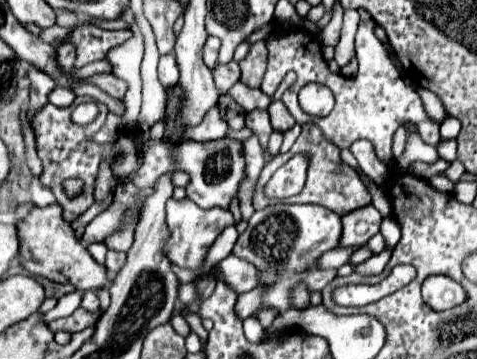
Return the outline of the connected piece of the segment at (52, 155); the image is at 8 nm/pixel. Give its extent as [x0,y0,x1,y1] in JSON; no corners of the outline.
[33,97,117,221]

